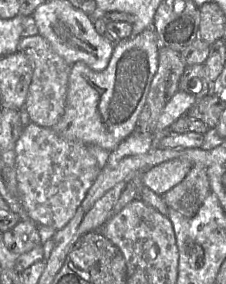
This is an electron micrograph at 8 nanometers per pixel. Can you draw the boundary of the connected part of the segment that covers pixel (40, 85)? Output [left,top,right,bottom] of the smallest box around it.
[18,34,71,128]

